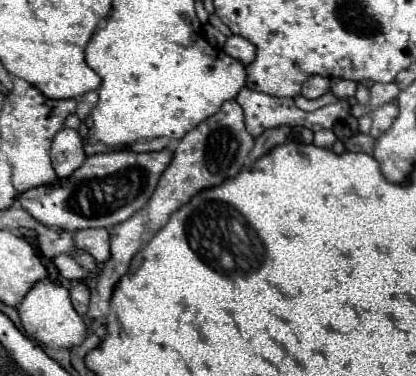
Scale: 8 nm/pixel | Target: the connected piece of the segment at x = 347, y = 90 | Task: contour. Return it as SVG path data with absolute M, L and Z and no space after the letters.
M334 78L330 90L332 90L338 98L350 98L350 96L354 96L356 86L358 86L356 82L350 82L350 80L344 80L344 78Z

